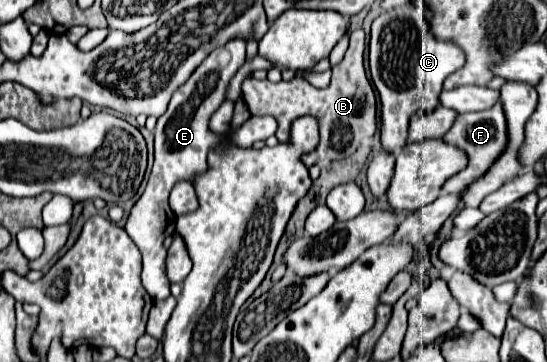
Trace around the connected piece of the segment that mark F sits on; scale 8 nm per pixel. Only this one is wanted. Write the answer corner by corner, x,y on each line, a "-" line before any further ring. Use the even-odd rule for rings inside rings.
493,106
491,110
483,110
483,112
469,112
469,114
461,114
457,120
455,120
455,126
443,136
447,138
447,142
459,146
461,150
467,152
469,156
469,166
467,170
455,174
455,178
447,180
447,186
443,186
443,192
445,194
463,194
471,182
479,180
483,174
487,174
487,170
491,170
491,166
499,160
499,156
505,152
507,148
507,120
505,120
505,112
503,112
503,106

